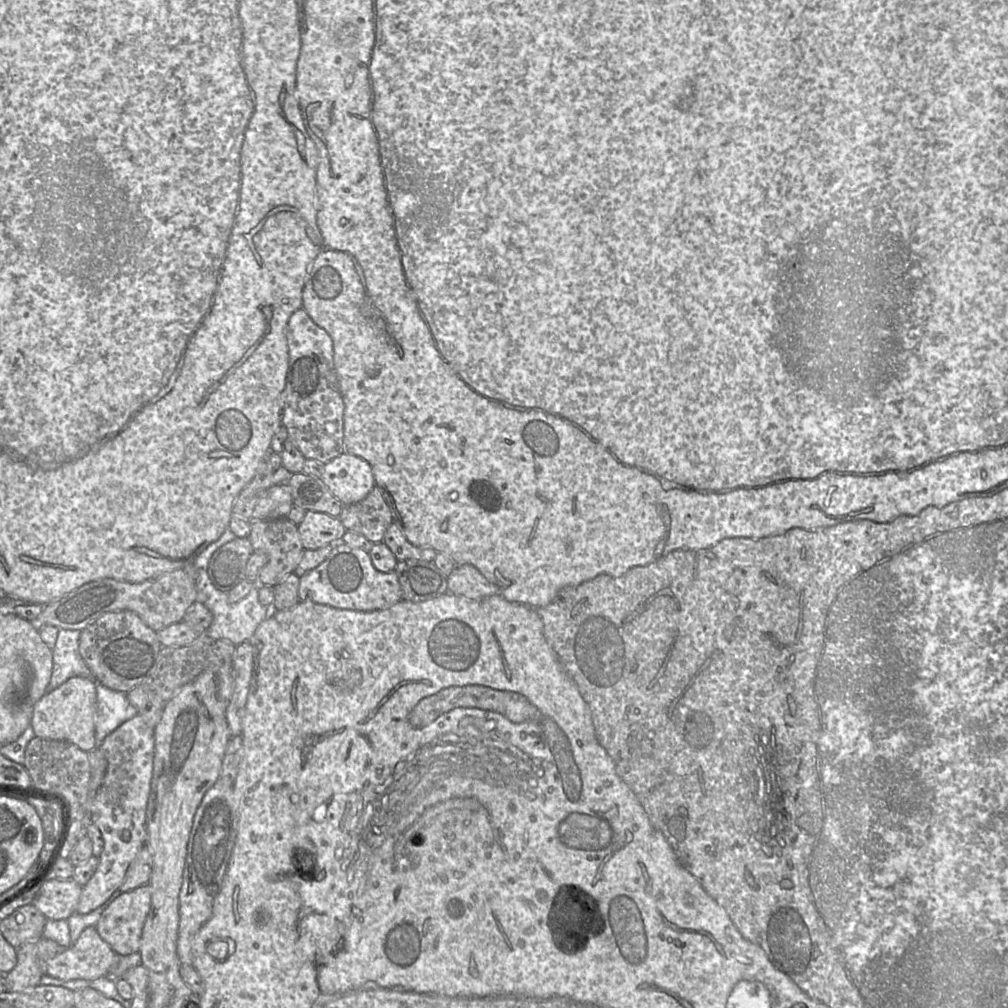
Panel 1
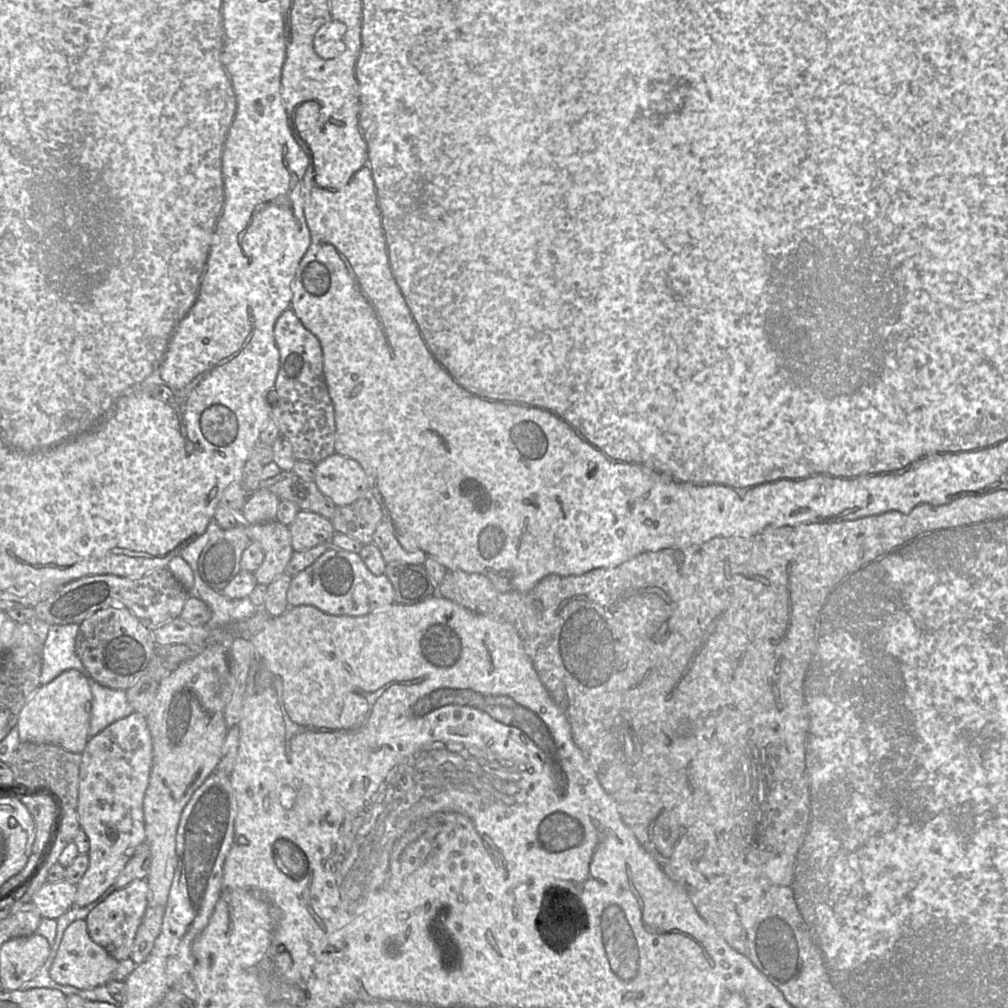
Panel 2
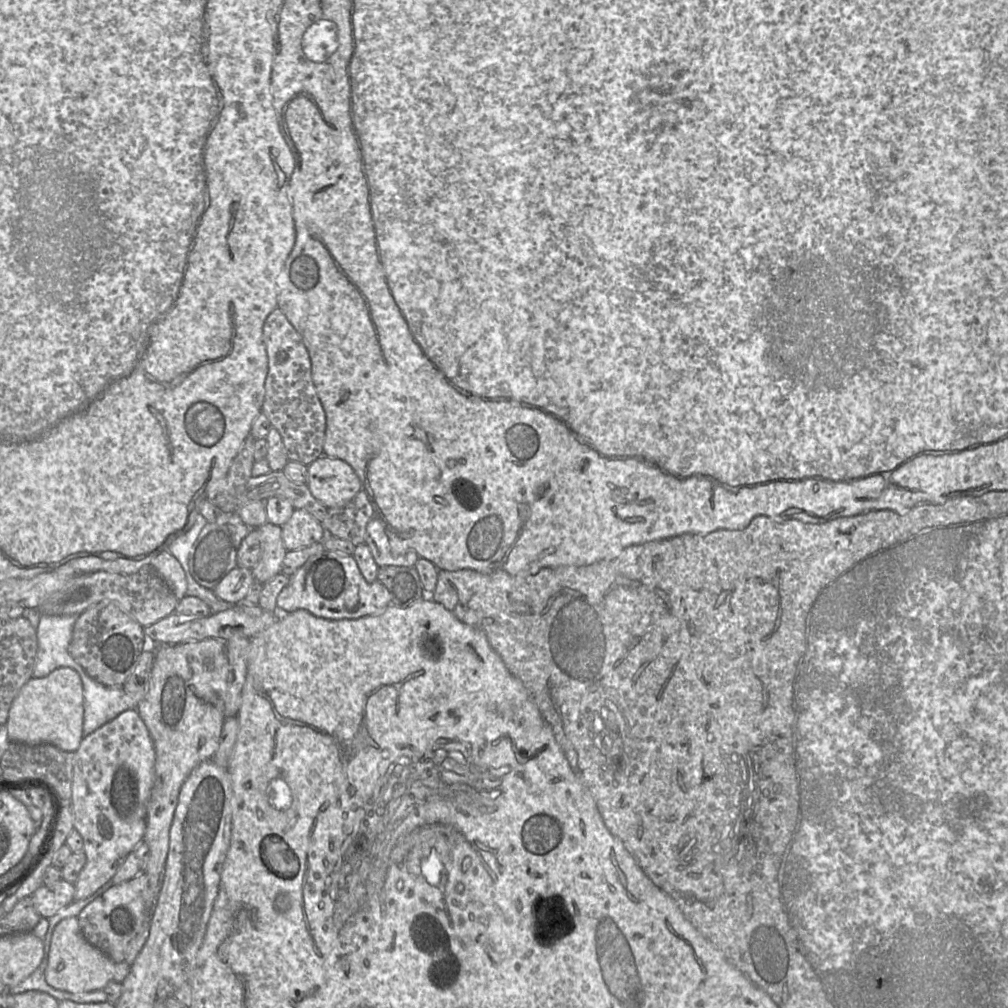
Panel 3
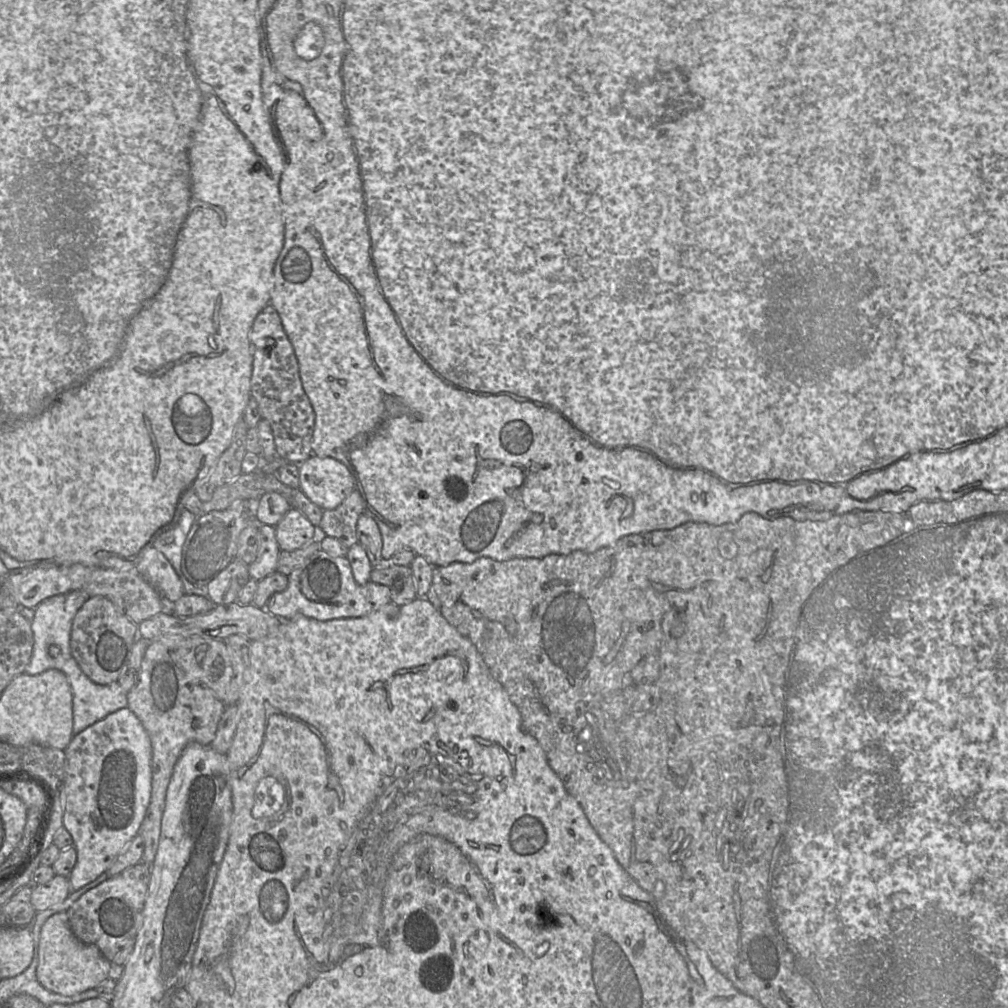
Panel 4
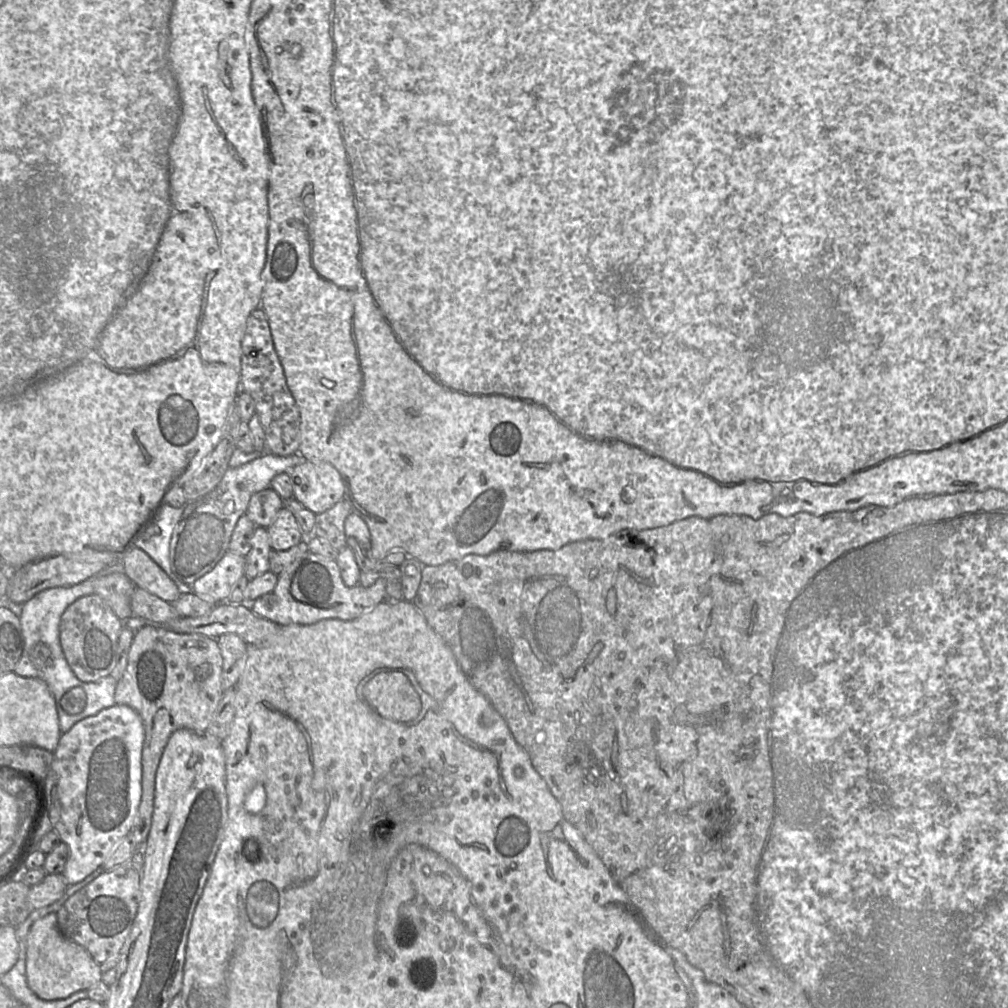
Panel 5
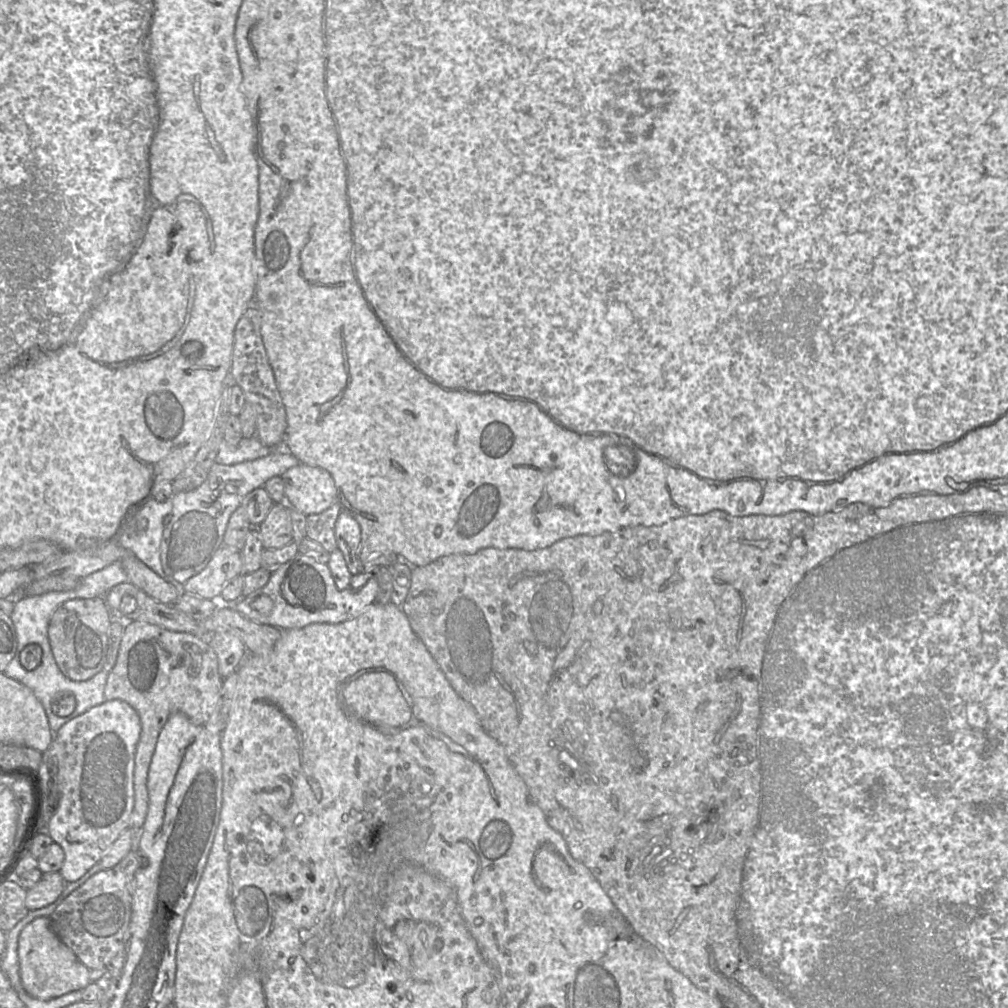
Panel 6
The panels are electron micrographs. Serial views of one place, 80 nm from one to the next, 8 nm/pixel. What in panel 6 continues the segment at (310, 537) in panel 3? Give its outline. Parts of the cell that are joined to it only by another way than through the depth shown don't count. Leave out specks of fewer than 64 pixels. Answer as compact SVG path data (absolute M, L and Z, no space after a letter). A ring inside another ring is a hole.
M274 503L265 520L256 527L265 549L279 549L293 541L292 521L286 503Z

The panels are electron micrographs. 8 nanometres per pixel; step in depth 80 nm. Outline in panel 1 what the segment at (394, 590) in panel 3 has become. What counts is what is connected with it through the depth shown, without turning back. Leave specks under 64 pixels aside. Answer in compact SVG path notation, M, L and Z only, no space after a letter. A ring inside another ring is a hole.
M398 561L394 572L402 589L403 600L421 602L447 593L448 576L433 561Z

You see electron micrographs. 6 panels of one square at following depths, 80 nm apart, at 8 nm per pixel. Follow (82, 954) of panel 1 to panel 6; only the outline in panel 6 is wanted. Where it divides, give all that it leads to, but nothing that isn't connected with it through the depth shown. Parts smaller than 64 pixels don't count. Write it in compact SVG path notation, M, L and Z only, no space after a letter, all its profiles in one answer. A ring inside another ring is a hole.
M38 917L22 929L17 953L21 983L26 992L35 998L49 1000L71 991L83 990L91 983L91 970L52 931L49 917Z

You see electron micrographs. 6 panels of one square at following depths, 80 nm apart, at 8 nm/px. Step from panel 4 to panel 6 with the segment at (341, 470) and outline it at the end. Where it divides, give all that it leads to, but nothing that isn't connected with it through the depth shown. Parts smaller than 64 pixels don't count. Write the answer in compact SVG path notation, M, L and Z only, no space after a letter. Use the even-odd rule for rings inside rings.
M299 463L281 477L285 503L306 516L321 513L338 502L334 479L325 469Z

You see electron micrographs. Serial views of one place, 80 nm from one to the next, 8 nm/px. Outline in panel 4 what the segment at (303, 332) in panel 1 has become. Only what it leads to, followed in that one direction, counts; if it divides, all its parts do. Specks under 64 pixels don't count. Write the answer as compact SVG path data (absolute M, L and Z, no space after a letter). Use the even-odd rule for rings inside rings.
M267 305L256 316L250 331L250 342L253 347L251 397L257 401L262 418L272 429L278 456L300 464L313 455L311 442L315 413L302 386L293 346L273 306Z

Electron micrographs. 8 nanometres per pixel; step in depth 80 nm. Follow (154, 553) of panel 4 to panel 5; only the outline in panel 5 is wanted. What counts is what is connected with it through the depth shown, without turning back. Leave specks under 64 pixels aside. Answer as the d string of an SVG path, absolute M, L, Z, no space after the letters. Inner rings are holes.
M130 546L124 553L121 564L122 571L135 587L142 588L170 604L181 596L174 581L143 550Z

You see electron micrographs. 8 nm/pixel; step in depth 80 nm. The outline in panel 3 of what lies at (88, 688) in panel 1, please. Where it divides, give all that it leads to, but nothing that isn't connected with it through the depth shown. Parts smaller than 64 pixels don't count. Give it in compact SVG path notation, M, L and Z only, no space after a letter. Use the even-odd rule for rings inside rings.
M62 667L42 678L31 678L19 691L9 710L4 728L11 742L52 744L63 751L76 752L83 734L84 696L79 674Z

